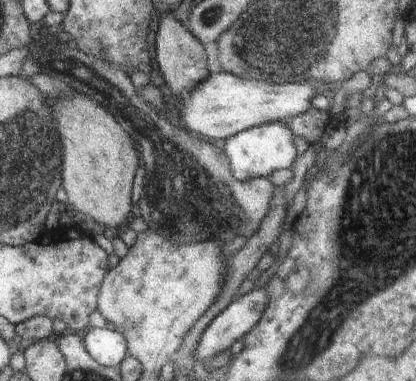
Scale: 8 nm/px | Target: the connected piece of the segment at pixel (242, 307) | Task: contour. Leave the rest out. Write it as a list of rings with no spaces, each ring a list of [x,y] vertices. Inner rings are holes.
[[[250,288],[247,294],[232,300],[200,335],[194,361],[210,363],[217,354],[230,349],[235,341],[244,337],[260,321],[267,300],[264,288]]]

